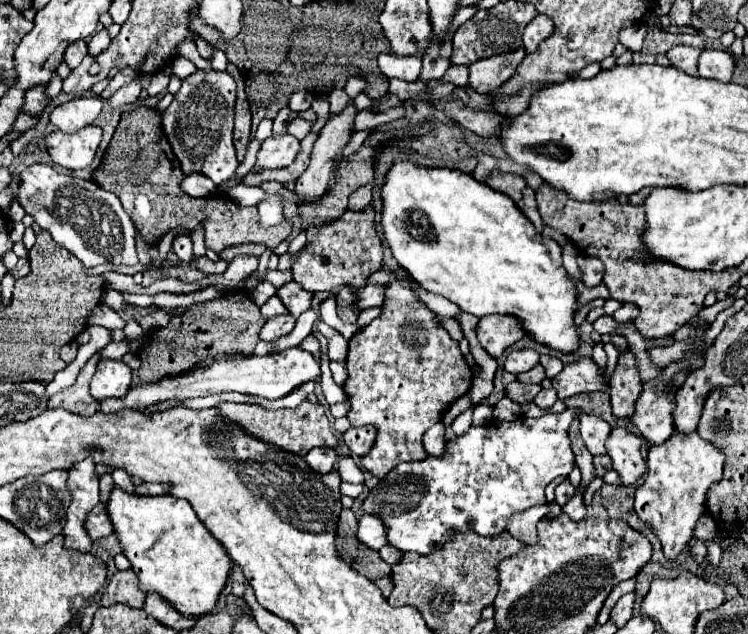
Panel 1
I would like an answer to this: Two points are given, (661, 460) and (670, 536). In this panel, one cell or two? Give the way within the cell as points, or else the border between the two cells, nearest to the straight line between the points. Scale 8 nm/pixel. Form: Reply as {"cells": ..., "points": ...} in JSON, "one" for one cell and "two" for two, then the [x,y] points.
{"cells":"one","points":[[665,516]]}

